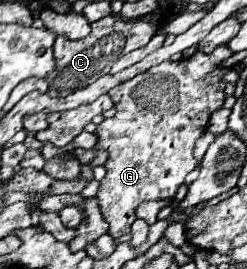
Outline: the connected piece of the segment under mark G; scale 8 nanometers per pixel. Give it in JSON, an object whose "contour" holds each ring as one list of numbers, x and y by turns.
{"contour":[[221,45,209,55,197,51,187,61,163,61,109,91,111,99,115,101,117,113,97,125,99,141,95,149,105,149,109,153,109,161,105,163,107,175,101,179,97,201,103,219,109,223,109,235,113,235,115,239,131,231,131,225,135,221,135,209,141,201,173,199,177,189,183,185,187,173,199,165,199,161,193,157,195,141,205,133,211,113,219,109,225,101,225,83,221,81,221,77,229,69,217,69,217,65,229,55,231,51]]}

